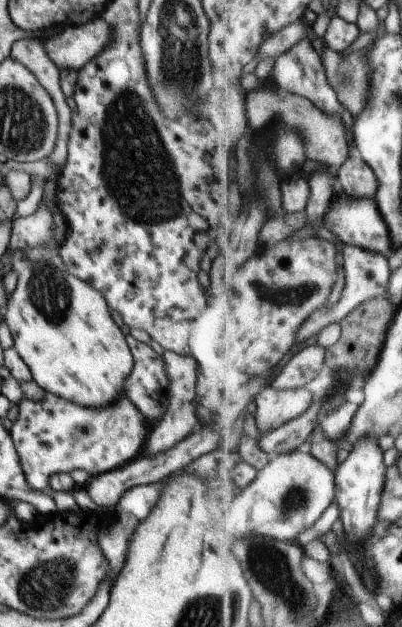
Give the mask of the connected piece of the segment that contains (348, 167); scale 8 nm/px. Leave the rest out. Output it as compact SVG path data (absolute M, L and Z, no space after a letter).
M354 148L351 157L338 171L342 194L350 199L375 199L378 193L376 172L364 159L360 149Z

